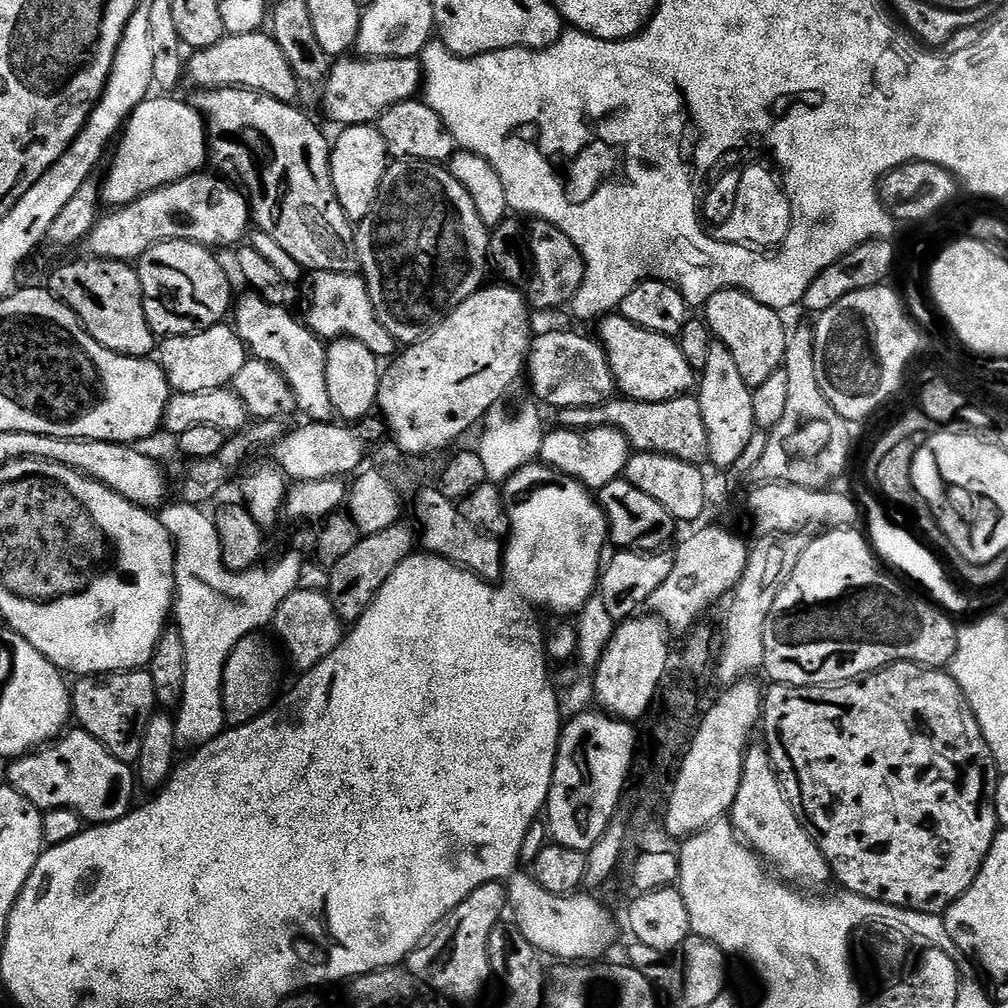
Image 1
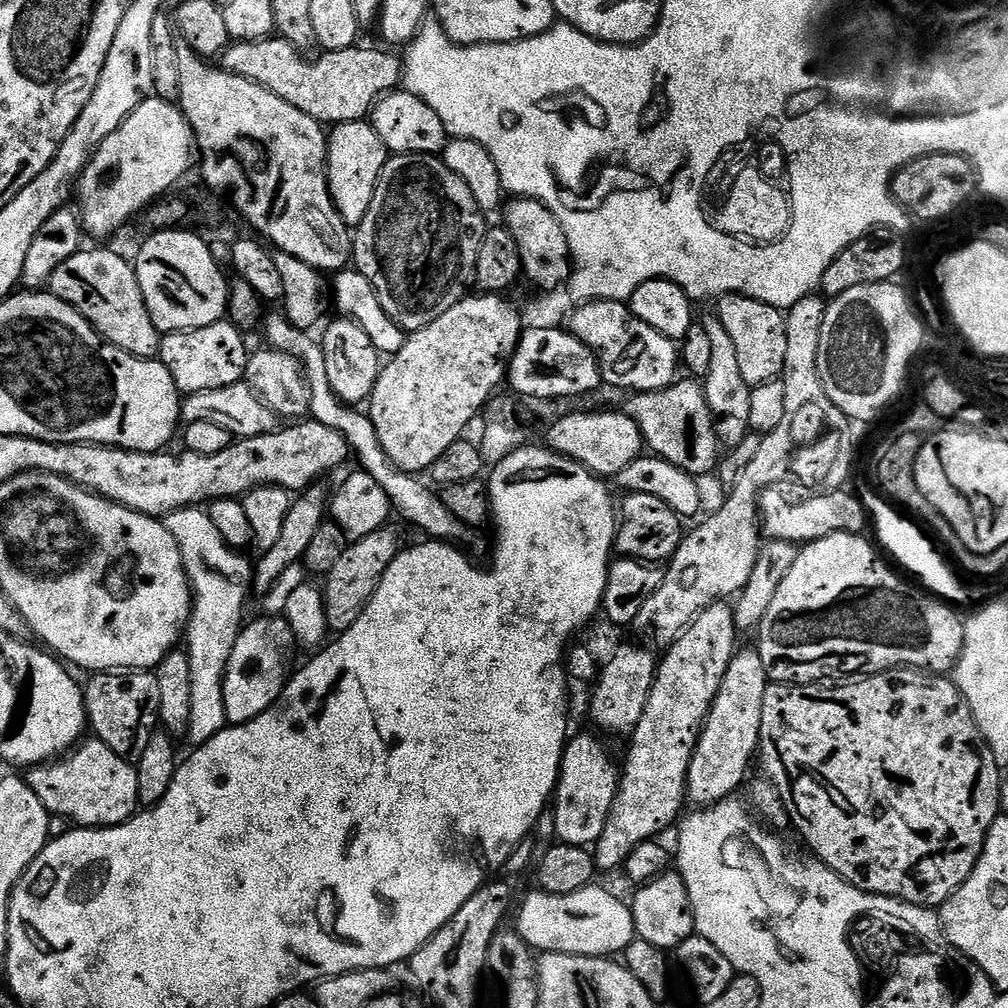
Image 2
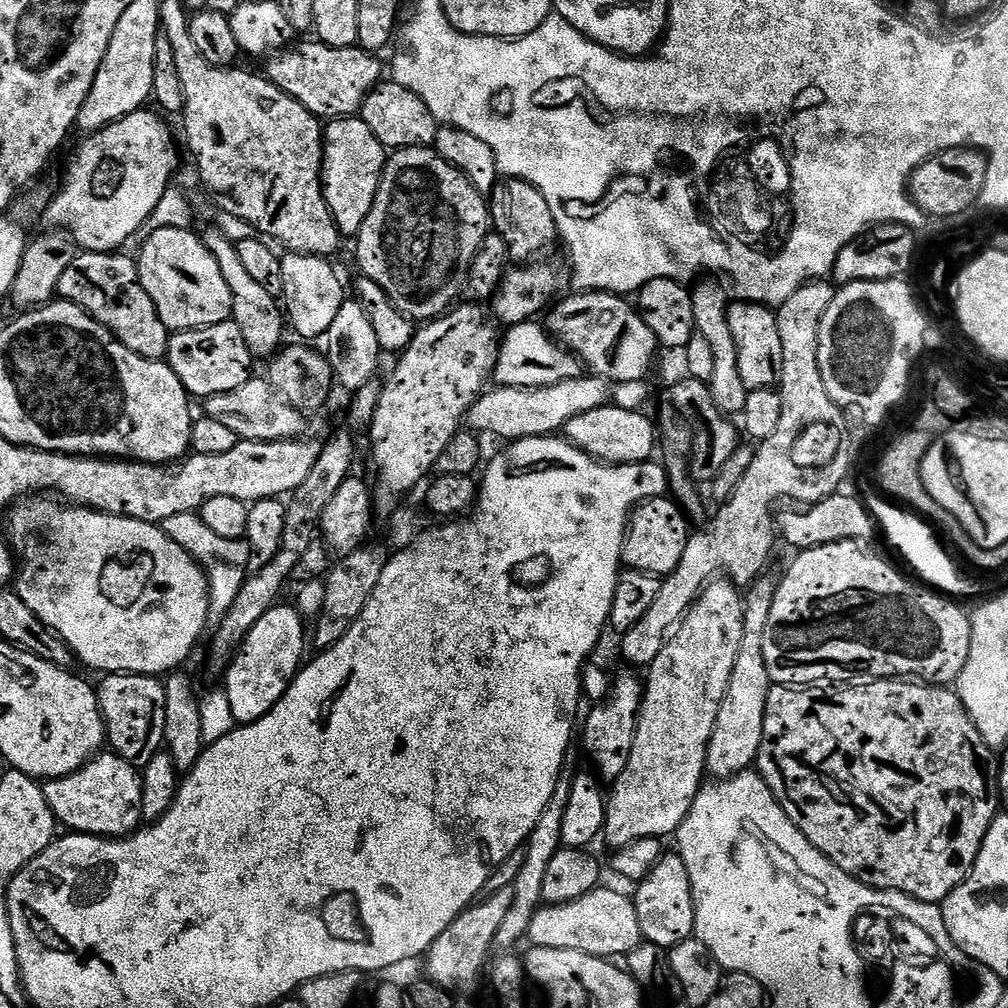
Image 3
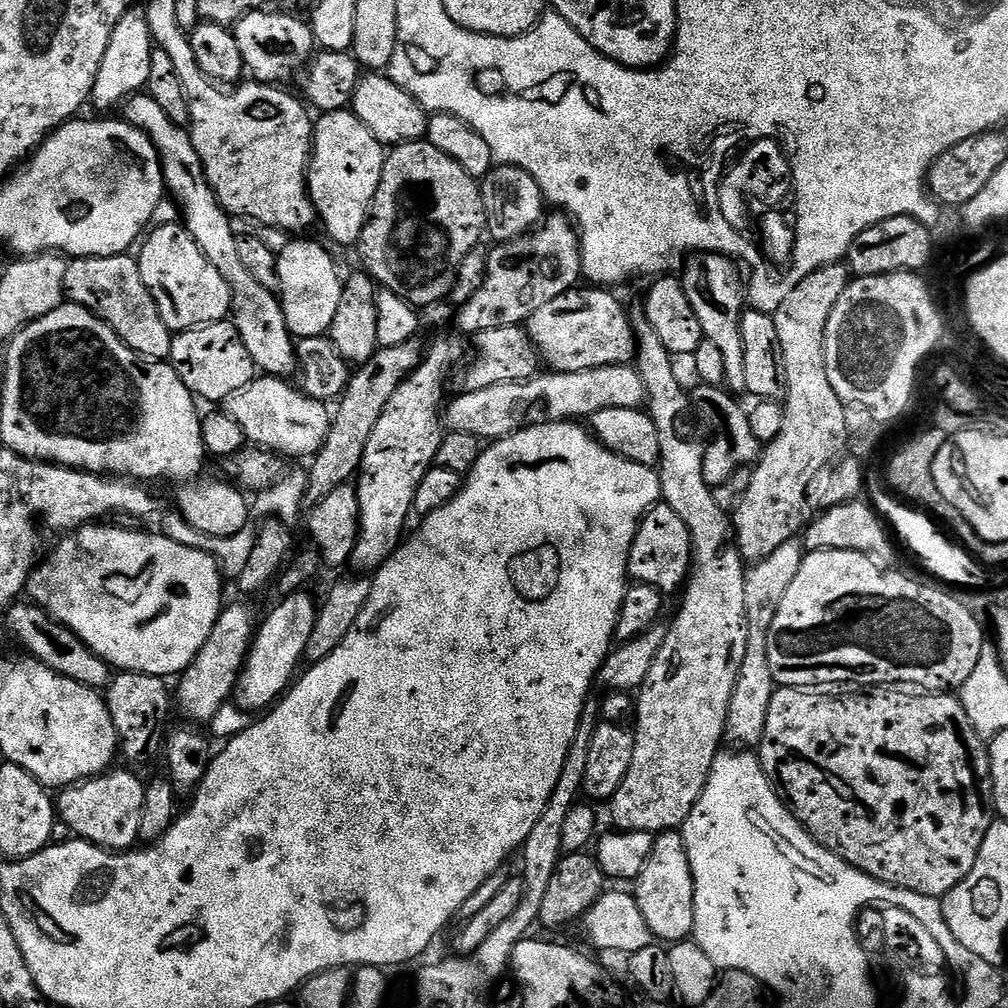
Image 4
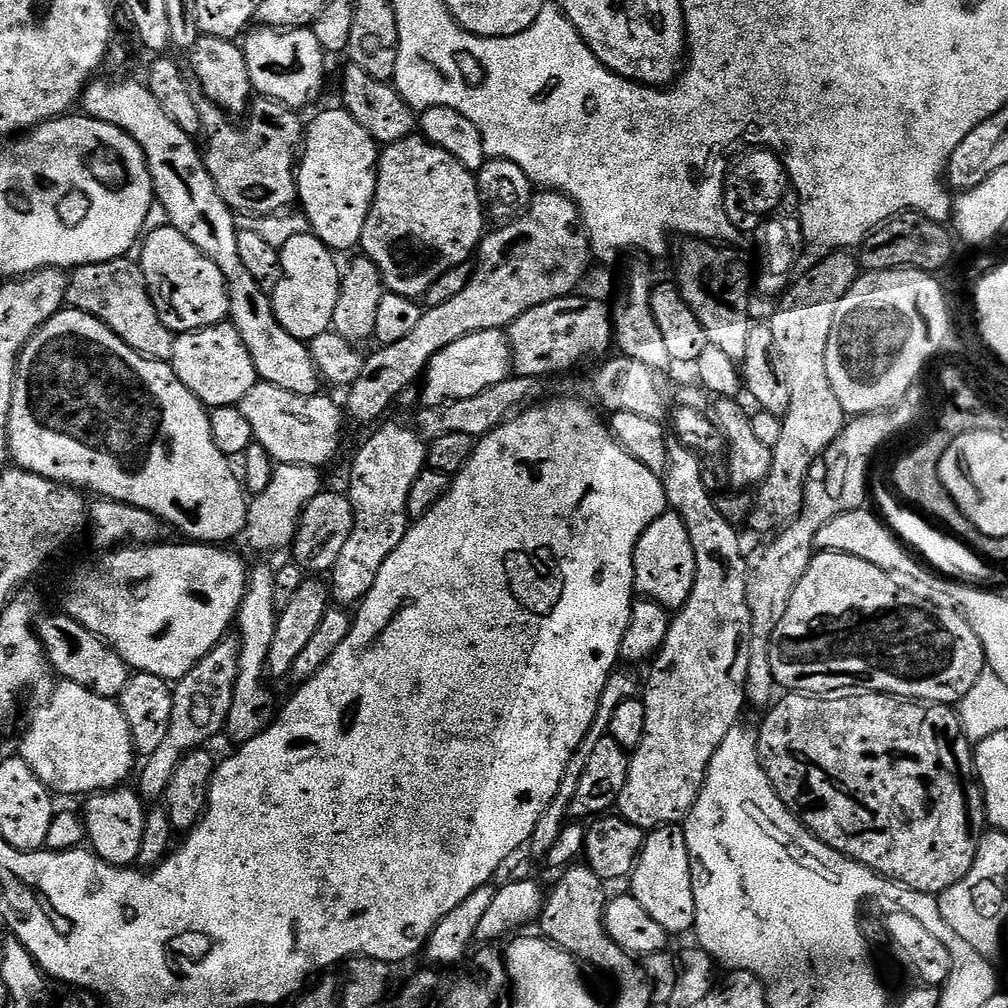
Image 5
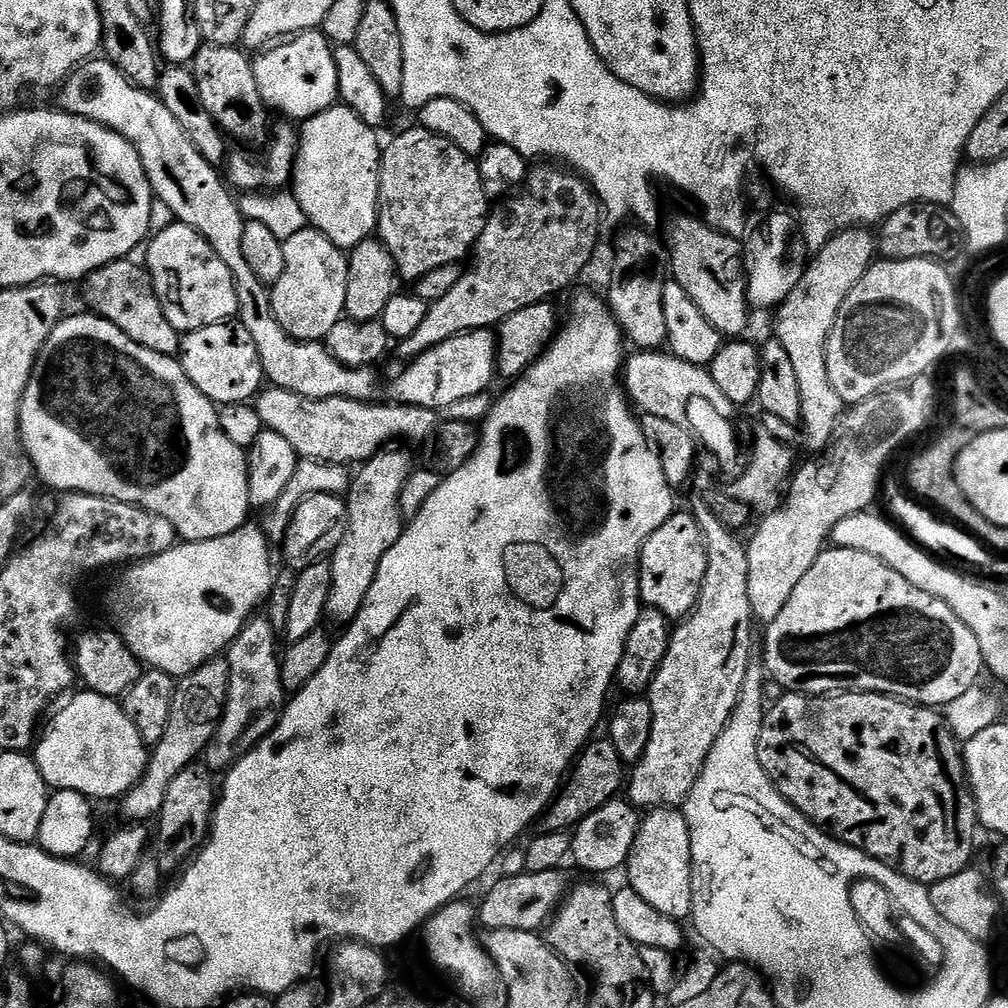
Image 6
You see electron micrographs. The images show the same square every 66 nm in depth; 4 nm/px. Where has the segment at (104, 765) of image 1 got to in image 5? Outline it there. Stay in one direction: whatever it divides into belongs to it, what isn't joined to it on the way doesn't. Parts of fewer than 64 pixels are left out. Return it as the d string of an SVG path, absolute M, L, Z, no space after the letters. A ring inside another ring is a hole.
M121 786L89 795L87 800L82 823L91 851L116 868L133 867L142 850L142 830L146 826L146 804L139 791Z

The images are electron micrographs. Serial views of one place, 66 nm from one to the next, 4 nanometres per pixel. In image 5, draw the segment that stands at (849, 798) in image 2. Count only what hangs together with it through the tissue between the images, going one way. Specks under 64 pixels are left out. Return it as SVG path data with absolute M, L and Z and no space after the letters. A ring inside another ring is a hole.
M861 691L859 694L832 695L794 692L782 696L767 709L768 717L765 718L764 725L758 728L760 765L766 770L780 801L800 819L800 823L809 832L813 832L826 846L866 865L871 872L877 872L885 880L897 880L897 885L915 892L925 892L928 896L945 892L950 886L962 882L966 874L970 874L970 866L974 866L977 843L986 828L984 793L981 792L976 778L973 745L962 738L964 731L955 707L906 700L899 696L885 696L882 692Z

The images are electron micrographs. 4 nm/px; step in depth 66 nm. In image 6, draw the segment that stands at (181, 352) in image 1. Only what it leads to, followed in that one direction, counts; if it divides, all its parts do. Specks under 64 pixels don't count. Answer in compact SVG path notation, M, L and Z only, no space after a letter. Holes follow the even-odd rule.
M239 322L211 324L183 333L178 359L186 378L190 378L196 389L217 406L251 401L266 380L254 338L250 338L250 330Z

